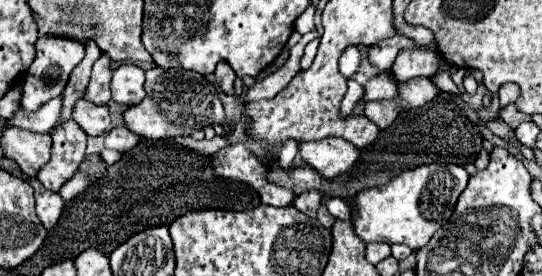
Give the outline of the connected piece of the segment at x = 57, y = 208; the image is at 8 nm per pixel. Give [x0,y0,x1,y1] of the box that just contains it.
[30,180,64,230]

